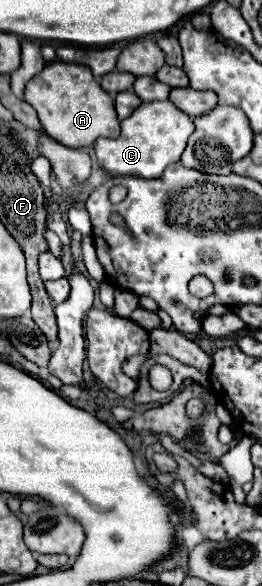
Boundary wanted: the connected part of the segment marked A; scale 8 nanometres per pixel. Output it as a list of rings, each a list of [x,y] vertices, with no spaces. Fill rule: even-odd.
[[[54,60],[26,84],[24,100],[38,112],[42,130],[68,148],[92,146],[96,138],[118,138],[120,122],[114,110],[114,98],[100,88],[88,66],[64,64]]]

